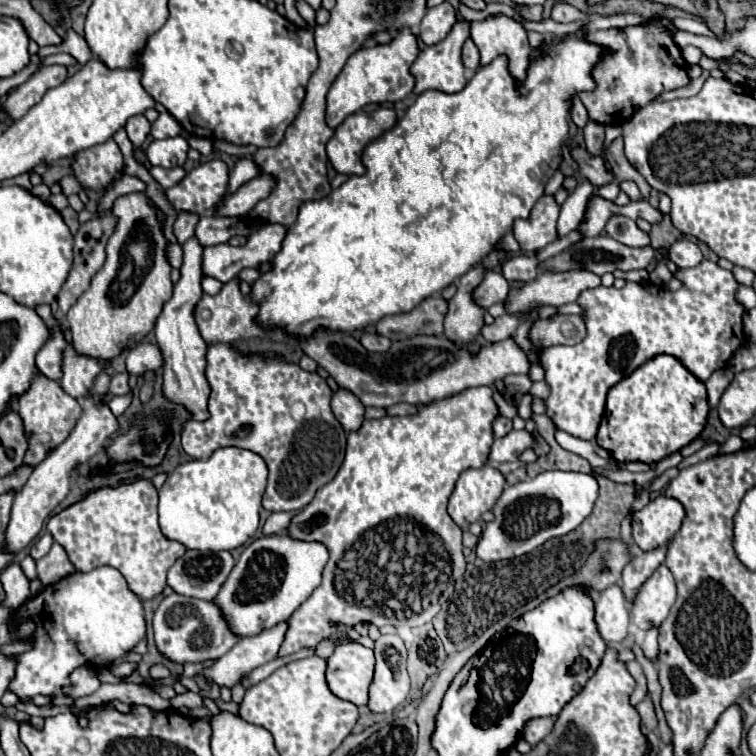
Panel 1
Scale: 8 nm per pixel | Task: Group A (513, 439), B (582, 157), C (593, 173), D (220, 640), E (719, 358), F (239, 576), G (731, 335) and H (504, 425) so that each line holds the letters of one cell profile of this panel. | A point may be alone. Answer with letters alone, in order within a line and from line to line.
A
B C
D
E G
F
H

